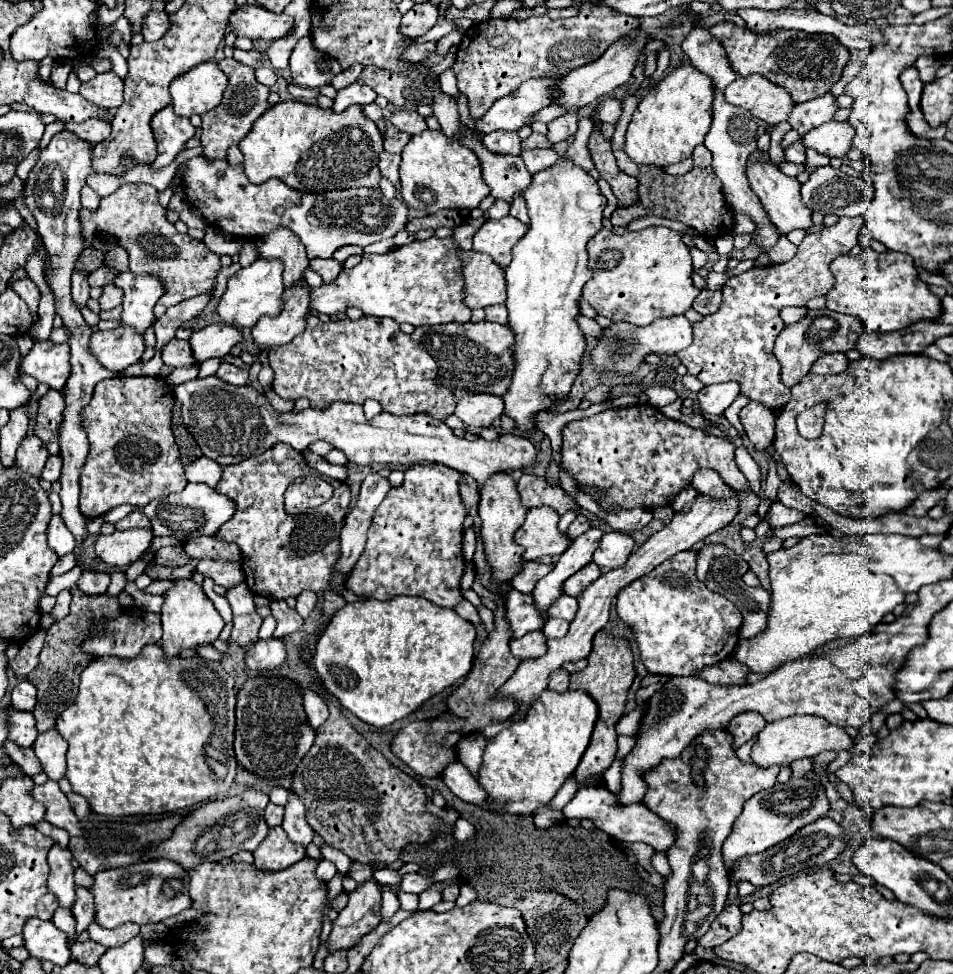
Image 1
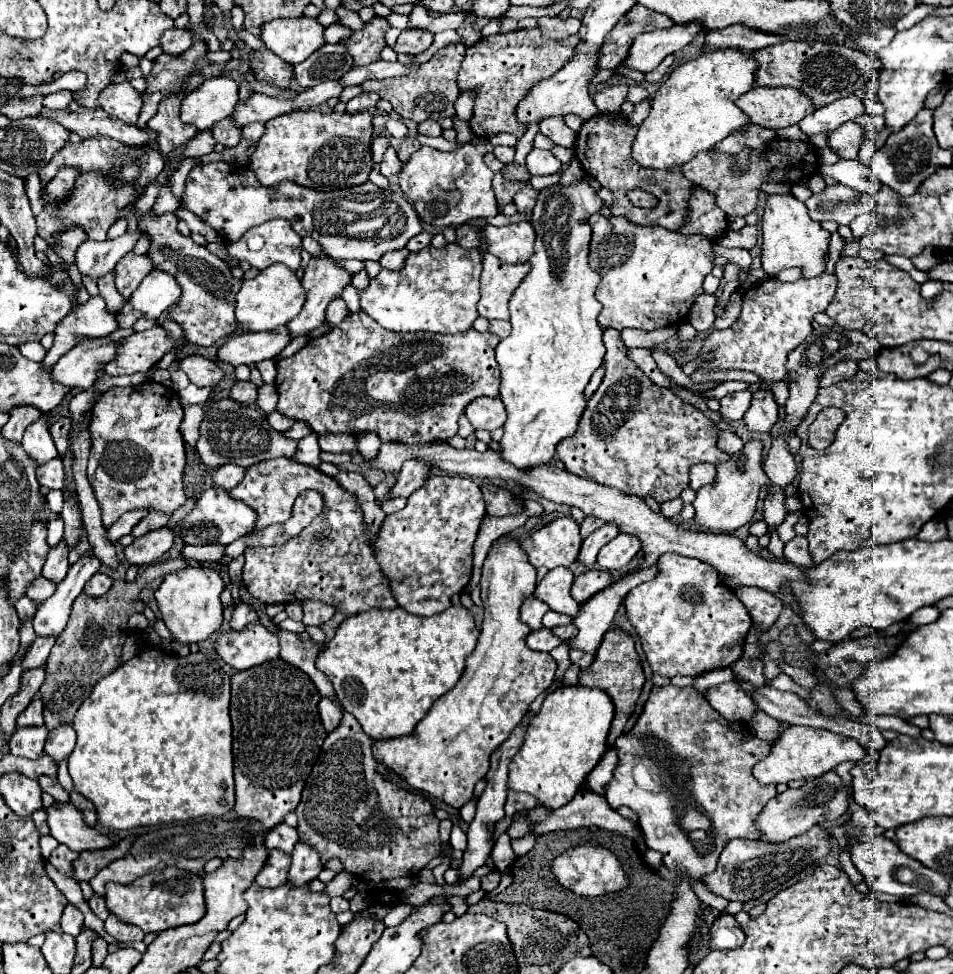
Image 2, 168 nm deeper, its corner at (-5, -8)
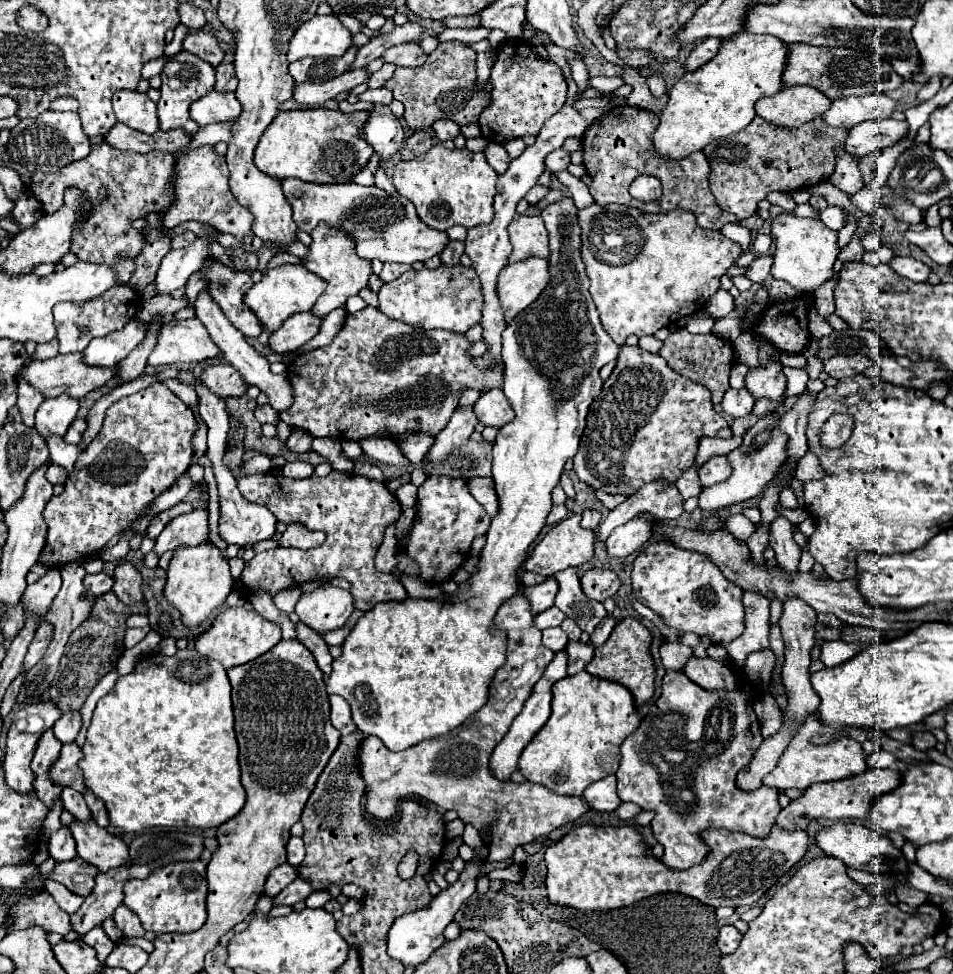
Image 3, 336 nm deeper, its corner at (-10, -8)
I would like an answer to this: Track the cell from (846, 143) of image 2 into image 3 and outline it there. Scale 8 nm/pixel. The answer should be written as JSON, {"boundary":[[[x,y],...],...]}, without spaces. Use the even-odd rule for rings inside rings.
{"boundary":[[[884,120],[884,122],[862,122],[854,126],[846,138],[846,152],[856,156],[868,156],[878,150],[884,150],[898,140],[902,140],[910,130],[910,124],[898,120]]]}

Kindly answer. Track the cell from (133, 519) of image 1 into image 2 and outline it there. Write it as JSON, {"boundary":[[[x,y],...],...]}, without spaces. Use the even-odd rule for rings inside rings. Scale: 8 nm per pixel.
{"boundary":[[[147,514],[147,516],[145,516],[145,518],[131,530],[131,536],[139,538],[139,536],[151,532],[151,530],[159,530],[159,528],[163,528],[167,522],[169,522],[167,516],[149,516],[149,514]]]}

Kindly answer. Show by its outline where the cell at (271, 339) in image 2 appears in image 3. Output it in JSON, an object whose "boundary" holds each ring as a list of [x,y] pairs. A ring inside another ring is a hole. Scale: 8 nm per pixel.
{"boundary":[[[300,312],[290,316],[290,320],[286,320],[286,324],[282,324],[280,330],[276,330],[270,336],[270,348],[272,352],[278,354],[288,354],[288,352],[296,352],[300,346],[304,346],[308,340],[312,340],[318,330],[320,330],[322,318],[314,316],[312,312]]]}

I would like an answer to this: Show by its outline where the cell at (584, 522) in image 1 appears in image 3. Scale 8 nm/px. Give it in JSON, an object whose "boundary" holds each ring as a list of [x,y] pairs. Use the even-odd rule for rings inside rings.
{"boundary":[[[584,508],[584,510],[582,510],[582,522],[580,522],[580,526],[582,526],[582,528],[598,528],[600,520],[602,520],[602,514],[600,514],[598,510]]]}

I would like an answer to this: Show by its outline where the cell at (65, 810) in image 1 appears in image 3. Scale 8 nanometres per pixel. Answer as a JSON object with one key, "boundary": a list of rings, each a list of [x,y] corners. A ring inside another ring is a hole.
{"boundary":[[[76,820],[70,824],[70,830],[76,840],[76,854],[100,872],[128,864],[128,846],[106,828],[100,828],[94,822],[82,824]]]}

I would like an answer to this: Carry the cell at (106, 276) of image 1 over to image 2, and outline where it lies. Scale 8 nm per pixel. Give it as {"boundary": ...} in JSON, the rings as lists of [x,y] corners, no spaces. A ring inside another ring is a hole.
{"boundary":[[[125,254],[125,256],[117,262],[117,266],[115,266],[115,270],[113,270],[117,290],[119,290],[125,298],[129,298],[129,296],[135,292],[137,284],[141,284],[141,280],[149,274],[151,266],[153,266],[153,264],[149,264],[149,258],[147,258],[147,256]]]}

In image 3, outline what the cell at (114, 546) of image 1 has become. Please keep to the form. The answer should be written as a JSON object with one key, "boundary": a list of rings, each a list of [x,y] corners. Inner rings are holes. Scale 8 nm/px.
{"boundary":[[[196,508],[190,514],[174,518],[158,536],[154,552],[162,556],[166,550],[176,550],[178,546],[198,546],[208,542],[208,510]]]}

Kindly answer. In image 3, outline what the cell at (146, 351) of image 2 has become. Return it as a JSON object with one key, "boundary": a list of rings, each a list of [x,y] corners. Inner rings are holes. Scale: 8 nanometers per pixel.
{"boundary":[[[198,318],[174,320],[162,328],[162,336],[150,354],[148,366],[168,366],[176,362],[198,364],[216,356],[222,356],[220,348]]]}

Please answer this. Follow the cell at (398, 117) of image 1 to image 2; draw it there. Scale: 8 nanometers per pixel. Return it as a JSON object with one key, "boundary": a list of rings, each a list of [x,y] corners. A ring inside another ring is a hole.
{"boundary":[[[425,120],[417,126],[419,134],[425,134],[425,136],[441,136],[441,126],[435,122],[435,120]]]}

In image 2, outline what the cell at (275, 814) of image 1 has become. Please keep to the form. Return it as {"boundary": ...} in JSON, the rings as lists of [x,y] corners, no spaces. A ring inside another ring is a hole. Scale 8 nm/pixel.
{"boundary":[[[281,822],[275,828],[271,828],[271,830],[265,832],[265,846],[267,848],[279,848],[279,850],[283,850],[287,854],[293,850],[293,846],[297,844],[297,840],[299,840],[297,828],[287,826],[285,822]]]}

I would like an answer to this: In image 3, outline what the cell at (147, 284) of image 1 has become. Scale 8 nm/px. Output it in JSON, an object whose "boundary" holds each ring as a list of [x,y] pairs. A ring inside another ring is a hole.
{"boundary":[[[198,236],[190,246],[172,250],[160,264],[156,276],[156,292],[172,294],[176,288],[184,286],[194,270],[198,270],[204,258],[210,254],[210,244],[216,242],[216,236]]]}

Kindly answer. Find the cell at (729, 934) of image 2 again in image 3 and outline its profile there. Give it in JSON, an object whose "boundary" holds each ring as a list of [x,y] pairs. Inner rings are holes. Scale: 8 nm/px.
{"boundary":[[[722,926],[718,934],[718,948],[722,954],[732,954],[740,946],[742,934],[734,926]]]}

